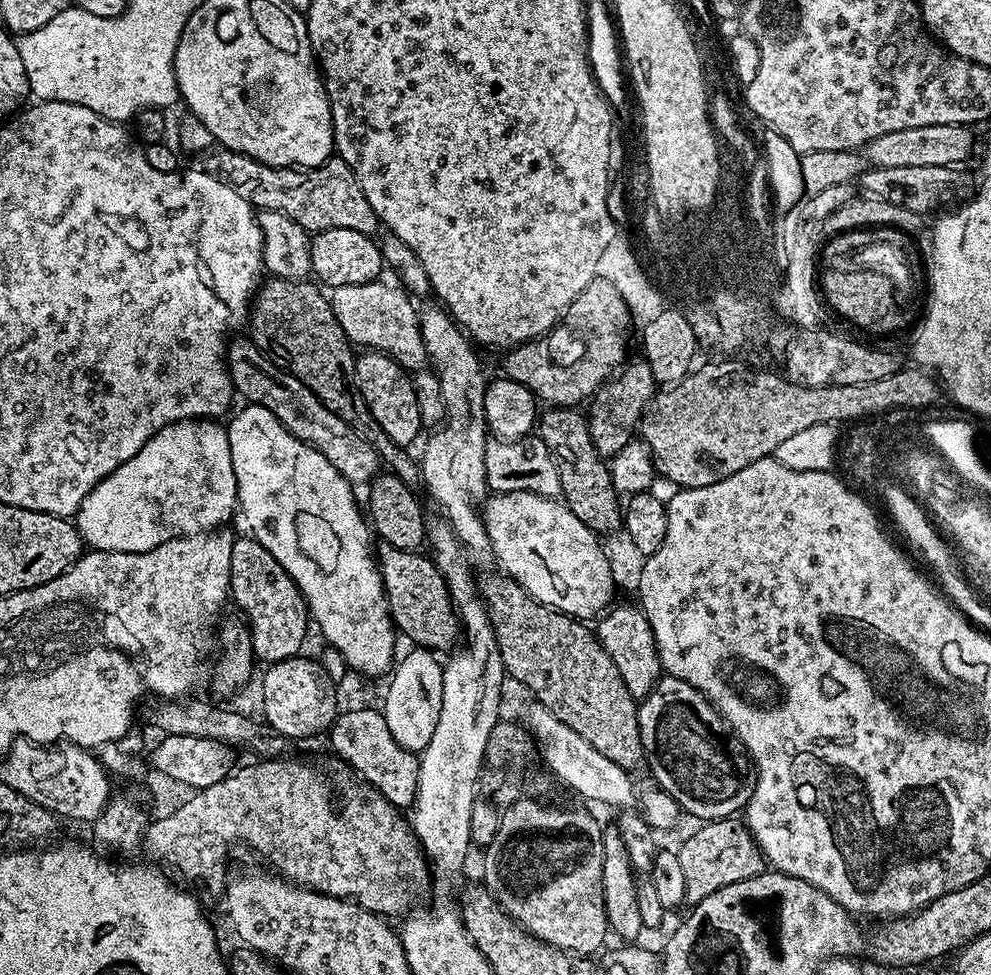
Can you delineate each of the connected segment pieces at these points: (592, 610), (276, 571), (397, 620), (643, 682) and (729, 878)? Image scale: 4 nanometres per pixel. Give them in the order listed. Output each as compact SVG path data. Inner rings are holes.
M528 491L495 493L485 499L482 519L490 538L493 557L499 562L497 565L505 575L515 578L538 602L583 622L599 617L613 603L612 591L616 584L612 581L612 564L600 549L597 534L580 522L559 499L530 494Z
M241 535L234 542L230 554L230 600L237 604L244 613L252 634L252 655L257 661L265 660L265 665L282 662L292 656L301 655L304 635L310 628L308 603L300 593L300 588L286 574L286 570L266 550L266 546L253 540L251 535Z
M386 543L379 545L378 567L384 593L388 595L388 609L392 611L393 624L413 640L413 645L447 653L457 647L462 625L452 595L448 592L448 584L435 560L420 555L419 551L403 552Z
M635 603L618 604L609 607L595 621L594 631L611 661L618 666L618 672L626 684L626 689L637 702L640 702L650 694L662 677L660 655L656 649L652 627L639 607Z
M739 819L709 820L699 827L678 848L684 879L684 899L689 905L694 906L702 902L702 898L710 898L714 890L722 890L722 886L730 886L730 882L742 882L765 871L766 861L760 847L756 845L756 839Z

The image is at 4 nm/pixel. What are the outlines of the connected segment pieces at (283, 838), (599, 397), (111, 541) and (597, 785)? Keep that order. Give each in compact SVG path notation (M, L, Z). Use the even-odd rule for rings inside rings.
M260 758L256 764L248 764L237 767L232 775L225 778L222 782L214 782L214 786L206 786L193 791L192 797L182 804L174 814L161 820L153 819L144 832L142 843L143 851L148 851L147 859L163 866L165 869L173 868L181 881L189 880L192 884L197 884L204 892L219 893L225 887L226 875L224 876L224 867L228 864L228 848L235 844L245 844L248 848L253 848L262 859L268 860L267 867L273 873L279 874L286 880L291 880L293 884L298 884L302 888L312 888L315 892L321 892L327 896L336 896L340 900L351 900L353 904L360 905L368 912L374 912L384 918L393 918L392 916L403 917L411 913L417 907L416 899L428 888L428 876L430 880L430 865L424 855L424 850L420 846L419 840L412 832L411 823L402 817L401 809L395 808L391 802L367 782L357 782L355 779L348 780L347 771L339 772L332 768L328 776L320 768L311 768L304 760L292 760L293 758Z
M640 358L633 368L625 367L617 371L611 380L596 391L586 408L590 438L600 457L611 458L634 439L638 428L638 421L644 414L653 396L658 391L654 374L650 370L647 360Z
M215 419L183 420L158 430L158 434L149 438L146 446L142 446L142 450L138 450L138 454L134 454L134 458L130 458L130 462L122 462L122 466L118 466L118 470L114 470L109 476L102 478L102 482L98 482L98 486L94 486L94 490L90 490L90 494L86 494L82 506L76 511L74 523L80 532L81 540L89 549L97 552L145 552L154 550L154 546L162 546L162 542L170 542L179 536L193 536L199 532L213 532L216 528L223 528L229 523L228 519L231 518L232 512L234 516L237 508L236 479L234 478L234 466L230 462L227 427Z
M532 702L528 708L526 727L538 745L538 752L544 755L548 763L547 771L557 781L573 788L580 796L588 800L597 800L600 804L609 804L615 810L632 810L638 804L638 792L629 778L629 773L590 746L574 729L558 720L544 705Z

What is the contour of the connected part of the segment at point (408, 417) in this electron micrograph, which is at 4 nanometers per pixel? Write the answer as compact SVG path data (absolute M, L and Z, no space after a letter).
M364 350L356 356L356 378L362 398L366 400L370 412L374 414L375 421L386 430L387 437L392 438L396 444L412 446L412 443L416 440L416 435L422 432L420 415L418 414L418 398L414 398L412 376L392 356L388 356L384 352Z

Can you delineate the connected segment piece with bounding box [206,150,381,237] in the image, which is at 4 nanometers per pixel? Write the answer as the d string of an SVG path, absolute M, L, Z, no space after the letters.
M224 150L221 151L221 153L221 156L212 156L209 158L208 164L206 164L207 171L213 174L218 173L220 179L227 182L227 184L229 184L234 190L238 190L238 194L242 194L242 198L246 198L250 203L252 203L252 207L257 210L263 210L266 212L281 212L282 214L286 214L291 220L298 222L298 226L302 226L310 234L315 234L321 232L322 230L330 230L331 228L353 228L362 234L375 237L377 235L376 228L379 229L381 227L381 222L374 214L374 210L370 206L370 202L366 202L366 194L362 194L362 186L358 186L358 178L350 170L350 166L345 162L345 160L341 160L339 158L329 158L325 164L321 164L318 168L272 168L269 164L263 164L254 158L243 156L241 152L230 152Z

